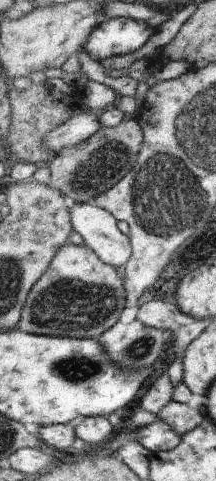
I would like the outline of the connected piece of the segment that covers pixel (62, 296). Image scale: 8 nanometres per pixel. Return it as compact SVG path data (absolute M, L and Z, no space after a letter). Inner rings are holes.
M86 245L67 246L56 255L54 261L28 297L28 307L24 307L23 317L20 319L20 331L29 334L44 336L68 336L99 338L105 331L114 327L120 321L124 309L127 307L127 292L124 289L124 274L121 269L104 263L102 259L90 247Z

